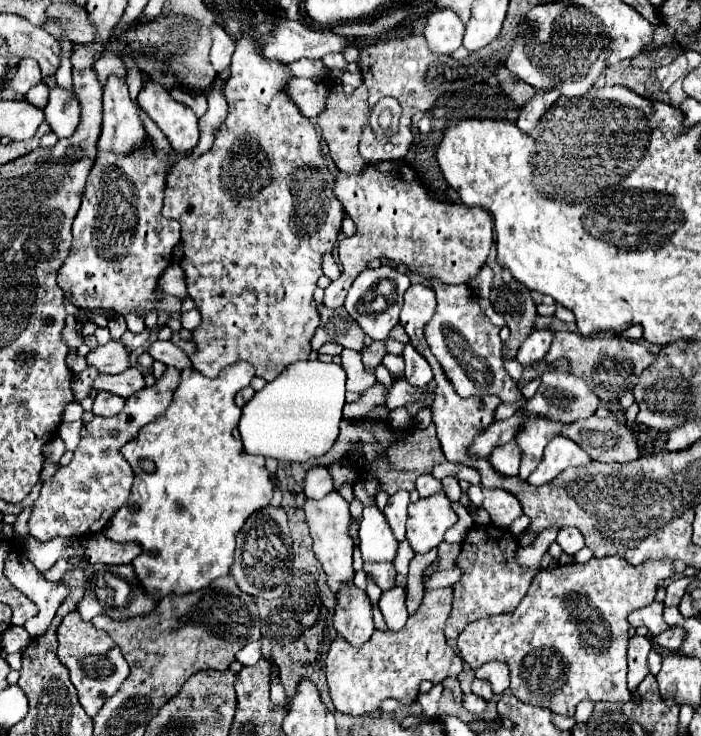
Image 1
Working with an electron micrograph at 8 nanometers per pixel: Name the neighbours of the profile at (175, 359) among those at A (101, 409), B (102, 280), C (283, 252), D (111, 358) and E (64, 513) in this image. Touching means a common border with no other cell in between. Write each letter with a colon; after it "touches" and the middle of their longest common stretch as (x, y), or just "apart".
A: apart
B: apart
C: touches (190, 360)
D: apart
E: touches (175, 367)

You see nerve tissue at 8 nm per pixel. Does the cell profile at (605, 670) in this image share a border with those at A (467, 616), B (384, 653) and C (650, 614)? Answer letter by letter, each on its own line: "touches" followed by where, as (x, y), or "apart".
A: touches (503, 613)
B: touches (459, 655)
C: touches (635, 609)

